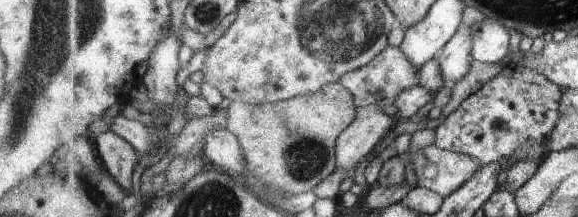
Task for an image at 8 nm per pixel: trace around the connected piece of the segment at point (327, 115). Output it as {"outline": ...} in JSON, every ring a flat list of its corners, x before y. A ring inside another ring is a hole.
{"outline":[[339,81,325,85,319,92,307,93,287,102,257,106,234,101,228,109,228,128,240,138,250,173,263,177,269,188,277,187,298,195,315,190,336,172,338,141,356,121,359,106,353,91]]}

